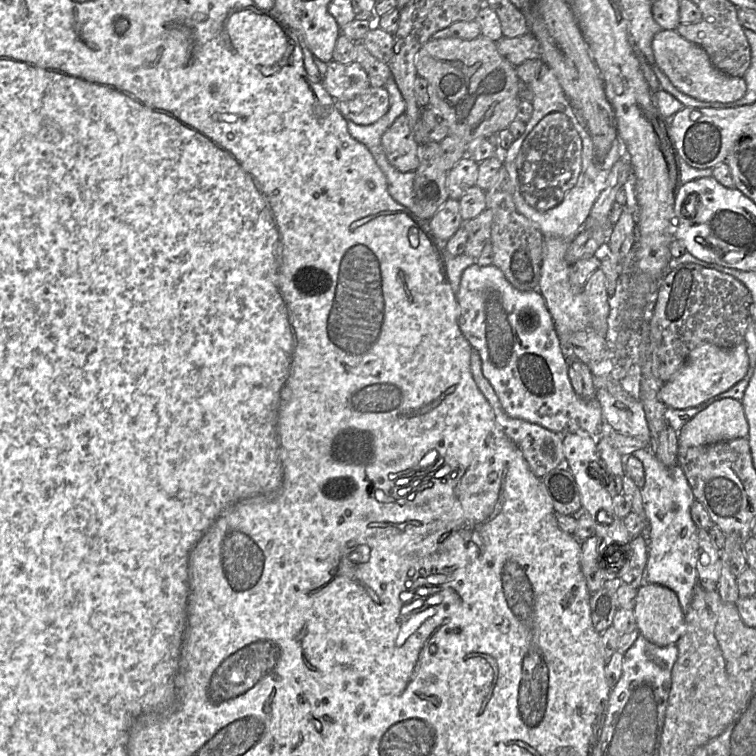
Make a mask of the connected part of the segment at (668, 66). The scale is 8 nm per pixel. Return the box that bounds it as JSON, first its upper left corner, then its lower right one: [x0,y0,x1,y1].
[652,30,746,103]

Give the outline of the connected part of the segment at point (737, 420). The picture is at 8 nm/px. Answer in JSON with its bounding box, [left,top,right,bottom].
[678,398,749,446]

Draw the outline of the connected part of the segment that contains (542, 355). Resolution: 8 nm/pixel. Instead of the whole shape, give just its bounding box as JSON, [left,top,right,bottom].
[456,263,601,435]

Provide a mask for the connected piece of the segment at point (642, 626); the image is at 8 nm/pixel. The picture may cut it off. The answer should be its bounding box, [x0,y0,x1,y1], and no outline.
[633,583,685,646]

